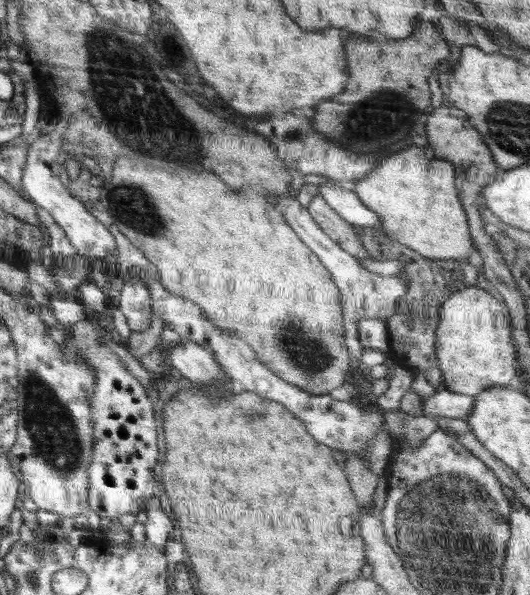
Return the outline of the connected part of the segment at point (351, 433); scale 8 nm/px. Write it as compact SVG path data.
M161 284L150 286L149 291L152 299L151 307L153 314L162 318L167 328L174 329L179 334L182 343L195 342L213 350L215 361L223 368L227 378L231 378L239 390L255 392L261 395L262 398L274 400L282 404L282 406L285 406L288 412L291 412L296 418L299 418L305 423L307 431L316 442L328 446L331 449L334 448L340 452L345 452L346 456L348 456L348 454L353 454L353 452L363 452L369 446L370 439L375 436L379 428L382 428L383 424L386 424L382 412L377 408L371 407L370 409L366 409L366 406L358 406L354 402L331 399L327 392L322 392L320 395L313 395L298 388L296 385L286 382L285 379L280 378L277 374L270 372L266 366L258 364L258 360L254 356L255 352L246 341L236 335L231 335L224 329L218 328L210 318L203 314L203 310L190 299L182 298L180 295L175 295L167 291Z

